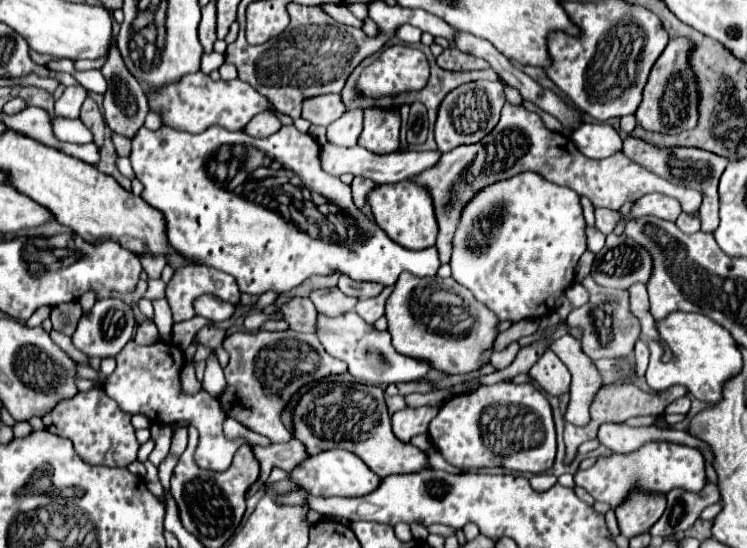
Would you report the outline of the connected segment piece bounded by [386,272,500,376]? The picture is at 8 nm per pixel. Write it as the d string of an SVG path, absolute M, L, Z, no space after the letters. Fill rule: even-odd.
M410 272L400 274L400 278L396 282L396 288L394 288L390 300L386 302L386 318L388 318L388 332L392 334L392 344L400 354L412 356L412 358L416 358L420 362L428 362L432 370L444 372L448 376L450 374L476 372L476 370L480 370L484 366L482 364L482 352L492 350L494 340L498 336L498 322L500 322L498 316L494 316L494 312L490 312L482 302L474 300L470 296L470 292L460 288L456 282L442 280L442 278L418 278L418 276L412 276ZM442 290L460 294L464 298L466 306L470 308L470 314L476 318L470 332L466 336L462 336L462 338L434 334L430 324L428 324L432 318L426 318L426 310L434 312L432 310L432 302L434 302L432 296L436 292L442 292Z

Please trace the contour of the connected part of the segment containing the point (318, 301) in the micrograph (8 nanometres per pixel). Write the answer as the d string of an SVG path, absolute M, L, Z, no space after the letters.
M314 290L310 294L310 300L314 302L316 310L326 316L340 316L342 312L348 312L356 306L356 298L350 298L346 294L338 294L332 290Z

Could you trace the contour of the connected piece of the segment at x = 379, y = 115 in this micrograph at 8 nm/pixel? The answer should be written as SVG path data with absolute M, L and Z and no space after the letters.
M368 108L364 112L364 130L358 138L358 144L374 154L392 154L398 152L398 132L398 110Z

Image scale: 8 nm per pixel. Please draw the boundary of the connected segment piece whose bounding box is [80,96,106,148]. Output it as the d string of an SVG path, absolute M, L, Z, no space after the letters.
M88 96L82 104L82 112L80 112L80 120L90 128L90 132L94 134L94 144L98 148L104 146L104 132L106 132L106 124L102 118L102 112L98 108L98 104Z

